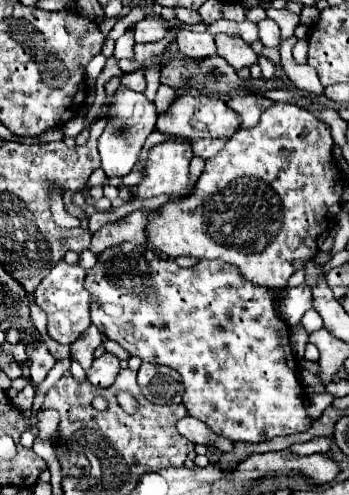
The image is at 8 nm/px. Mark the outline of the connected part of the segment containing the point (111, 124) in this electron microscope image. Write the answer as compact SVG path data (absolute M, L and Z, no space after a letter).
M120 87L114 95L108 115L108 127L98 141L98 151L102 157L102 169L108 177L124 177L132 171L134 163L138 161L138 153L146 141L146 137L154 131L156 125L156 107L150 103L144 93L136 93L130 89Z

